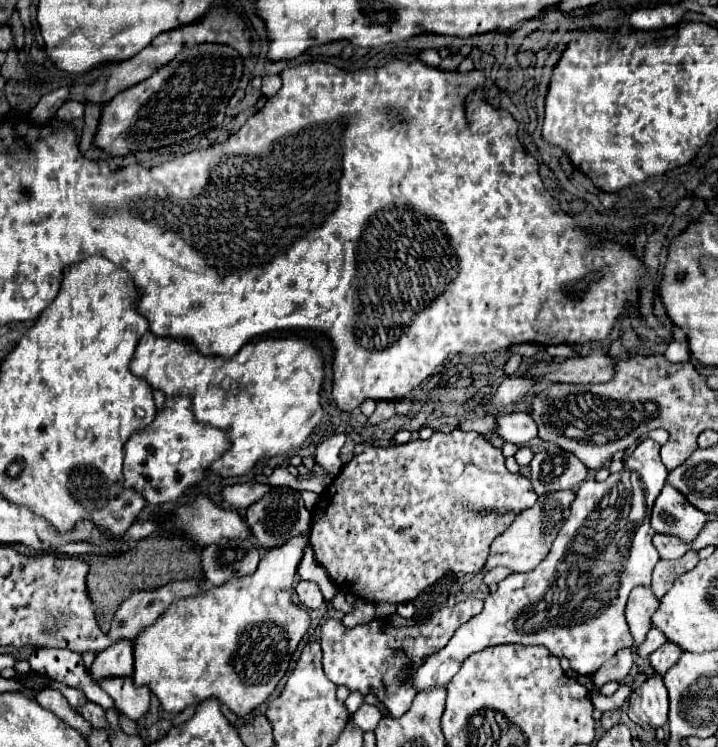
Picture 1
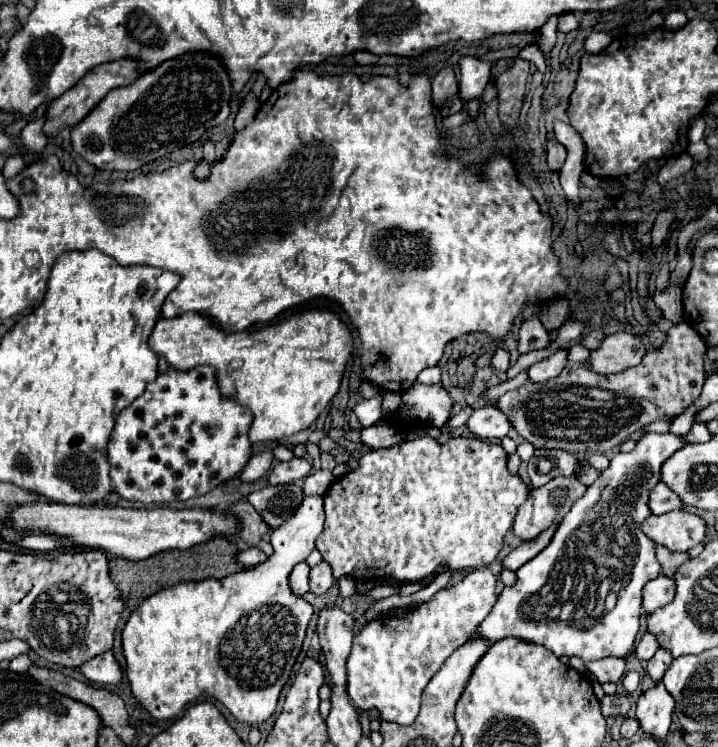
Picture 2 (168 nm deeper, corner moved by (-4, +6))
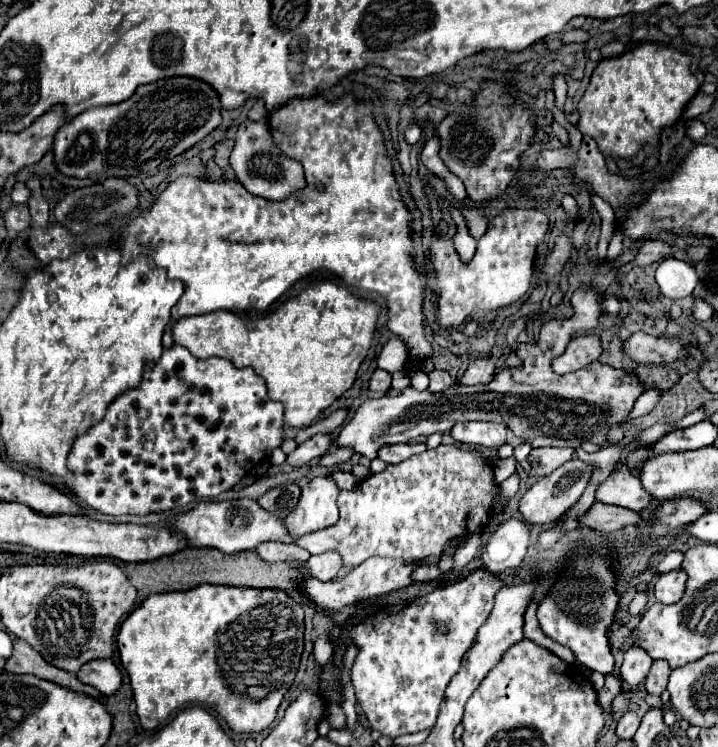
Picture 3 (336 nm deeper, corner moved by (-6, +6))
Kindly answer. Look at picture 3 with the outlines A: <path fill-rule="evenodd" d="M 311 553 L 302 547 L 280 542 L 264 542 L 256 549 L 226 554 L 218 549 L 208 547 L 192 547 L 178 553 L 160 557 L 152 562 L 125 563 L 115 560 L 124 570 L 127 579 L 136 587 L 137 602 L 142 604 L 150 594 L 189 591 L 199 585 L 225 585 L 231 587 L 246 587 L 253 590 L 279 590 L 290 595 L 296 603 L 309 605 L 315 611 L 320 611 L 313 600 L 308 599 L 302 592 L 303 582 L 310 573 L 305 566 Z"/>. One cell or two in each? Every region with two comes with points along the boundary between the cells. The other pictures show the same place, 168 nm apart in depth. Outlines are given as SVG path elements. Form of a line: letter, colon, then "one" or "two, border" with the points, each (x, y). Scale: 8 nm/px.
A: two, border (255, 549), (262, 558), (270, 562), (292, 560), (304, 564)

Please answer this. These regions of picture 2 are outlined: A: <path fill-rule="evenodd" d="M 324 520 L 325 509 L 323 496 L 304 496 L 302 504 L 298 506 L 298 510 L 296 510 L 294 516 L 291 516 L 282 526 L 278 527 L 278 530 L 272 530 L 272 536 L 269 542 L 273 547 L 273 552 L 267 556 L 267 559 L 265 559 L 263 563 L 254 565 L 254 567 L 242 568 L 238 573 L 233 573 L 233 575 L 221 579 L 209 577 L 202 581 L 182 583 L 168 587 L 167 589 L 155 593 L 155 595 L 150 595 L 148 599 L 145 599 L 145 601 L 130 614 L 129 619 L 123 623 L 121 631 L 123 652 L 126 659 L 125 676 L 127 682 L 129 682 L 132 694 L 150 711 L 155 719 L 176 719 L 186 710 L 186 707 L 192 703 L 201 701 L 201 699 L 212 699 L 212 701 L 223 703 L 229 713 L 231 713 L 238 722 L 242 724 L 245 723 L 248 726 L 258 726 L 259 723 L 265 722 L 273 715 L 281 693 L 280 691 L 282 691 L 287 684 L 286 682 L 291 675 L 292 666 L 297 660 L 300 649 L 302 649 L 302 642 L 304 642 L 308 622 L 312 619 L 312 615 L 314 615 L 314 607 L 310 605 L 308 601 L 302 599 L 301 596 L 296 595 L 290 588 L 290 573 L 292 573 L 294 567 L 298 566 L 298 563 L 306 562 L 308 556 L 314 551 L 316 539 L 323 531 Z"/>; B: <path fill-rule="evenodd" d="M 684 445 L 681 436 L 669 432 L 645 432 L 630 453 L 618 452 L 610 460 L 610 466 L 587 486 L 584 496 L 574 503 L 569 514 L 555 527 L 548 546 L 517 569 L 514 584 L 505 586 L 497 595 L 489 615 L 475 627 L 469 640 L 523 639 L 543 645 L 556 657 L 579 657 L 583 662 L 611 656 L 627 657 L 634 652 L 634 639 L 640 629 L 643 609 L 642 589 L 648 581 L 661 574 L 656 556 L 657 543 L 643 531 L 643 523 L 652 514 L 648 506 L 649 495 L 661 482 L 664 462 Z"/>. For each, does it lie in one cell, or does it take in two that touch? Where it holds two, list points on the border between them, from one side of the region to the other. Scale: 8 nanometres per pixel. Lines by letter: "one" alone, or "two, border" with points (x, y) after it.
A: one
B: one

